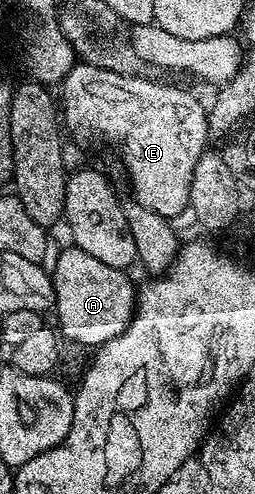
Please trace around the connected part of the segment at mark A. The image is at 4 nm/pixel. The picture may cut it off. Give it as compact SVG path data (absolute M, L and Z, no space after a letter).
M68 245L55 259L53 313L59 317L58 330L64 340L72 339L83 347L98 349L117 337L131 324L137 302L136 284L131 284L126 270L105 265L79 247Z

